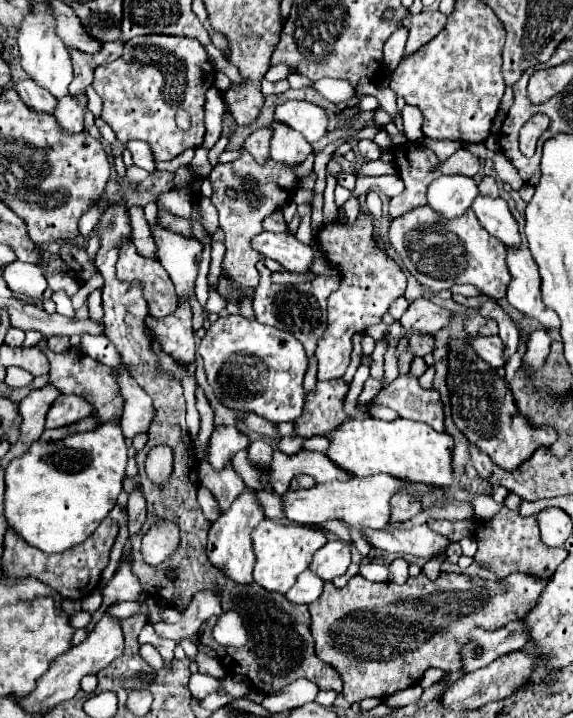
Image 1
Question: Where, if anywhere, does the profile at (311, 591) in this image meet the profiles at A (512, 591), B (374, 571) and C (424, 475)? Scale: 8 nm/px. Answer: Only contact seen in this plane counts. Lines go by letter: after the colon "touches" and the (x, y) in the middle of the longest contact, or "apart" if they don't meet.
A: touches (319, 594)
B: apart
C: apart

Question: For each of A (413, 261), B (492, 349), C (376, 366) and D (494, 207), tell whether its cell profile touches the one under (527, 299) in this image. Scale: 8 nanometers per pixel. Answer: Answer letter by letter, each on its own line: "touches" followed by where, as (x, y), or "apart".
A: touches (507, 271)
B: apart
C: apart
D: touches (513, 246)

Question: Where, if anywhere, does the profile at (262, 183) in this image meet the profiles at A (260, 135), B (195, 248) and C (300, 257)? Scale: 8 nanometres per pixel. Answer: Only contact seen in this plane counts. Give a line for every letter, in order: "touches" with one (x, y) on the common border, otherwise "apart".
A: touches (256, 159)
B: apart
C: touches (251, 244)

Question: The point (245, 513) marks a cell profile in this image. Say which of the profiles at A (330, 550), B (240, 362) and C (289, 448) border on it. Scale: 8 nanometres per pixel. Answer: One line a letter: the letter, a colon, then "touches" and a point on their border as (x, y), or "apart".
A: apart
B: apart
C: apart

